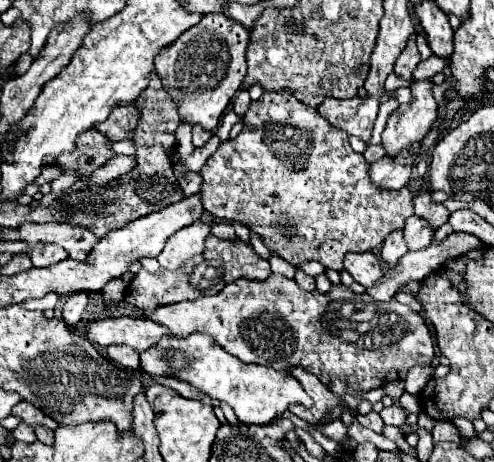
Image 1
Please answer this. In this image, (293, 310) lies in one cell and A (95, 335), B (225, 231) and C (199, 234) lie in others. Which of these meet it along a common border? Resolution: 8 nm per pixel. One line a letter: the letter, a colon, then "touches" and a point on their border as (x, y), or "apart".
A: touches (155, 322)
B: apart
C: apart

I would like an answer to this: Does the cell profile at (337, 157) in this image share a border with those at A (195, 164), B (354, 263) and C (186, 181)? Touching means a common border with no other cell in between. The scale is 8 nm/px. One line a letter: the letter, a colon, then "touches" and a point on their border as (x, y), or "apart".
A: touches (210, 156)
B: touches (354, 252)
C: touches (201, 183)

